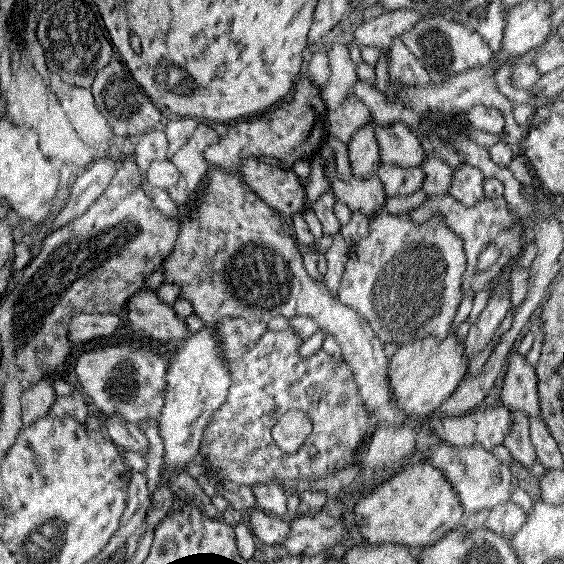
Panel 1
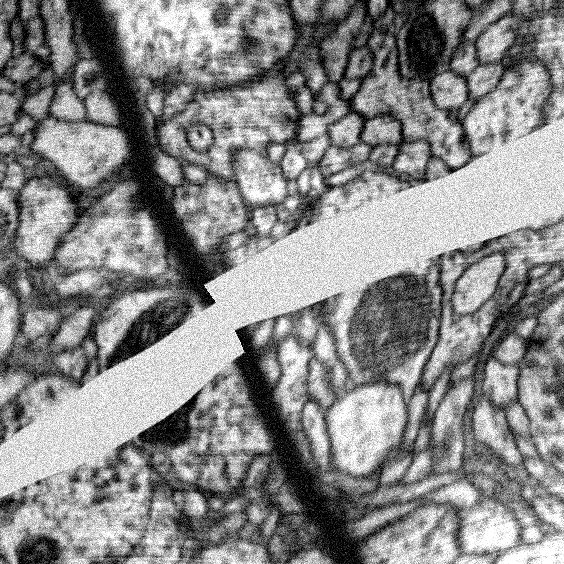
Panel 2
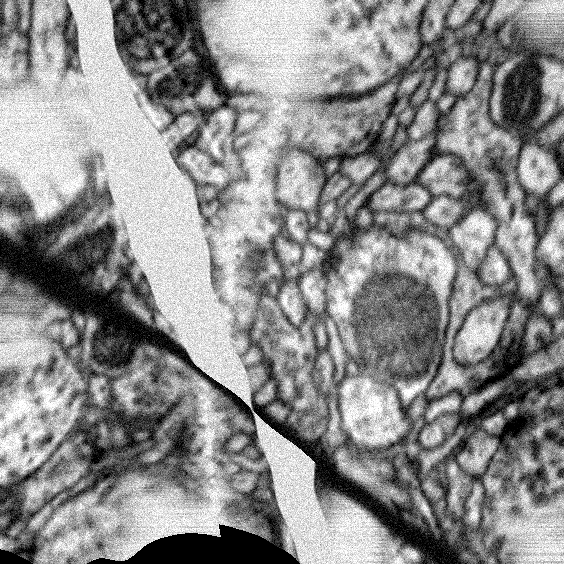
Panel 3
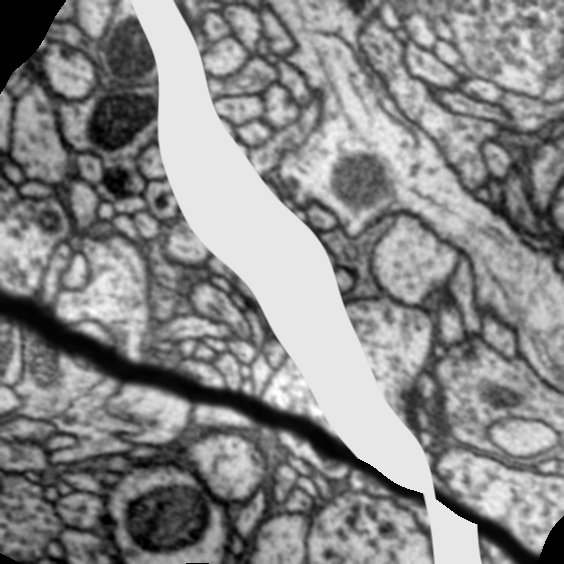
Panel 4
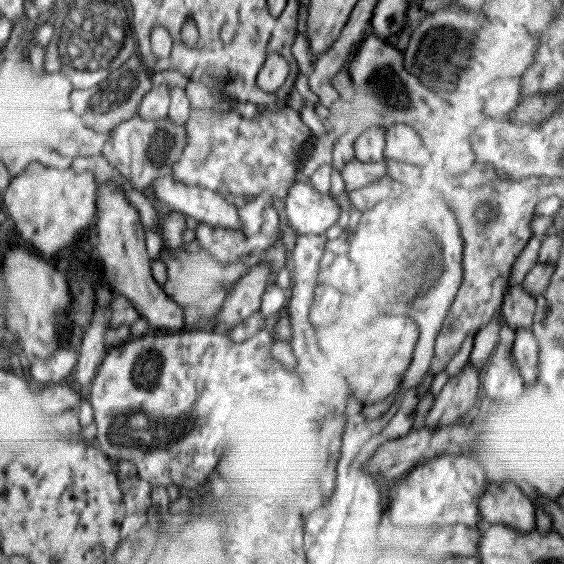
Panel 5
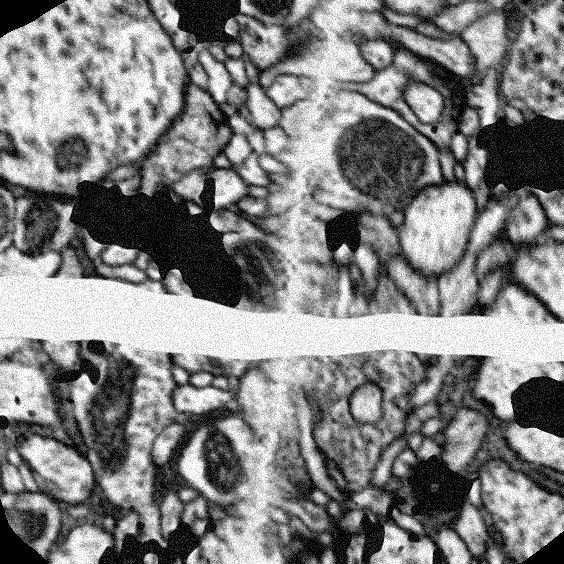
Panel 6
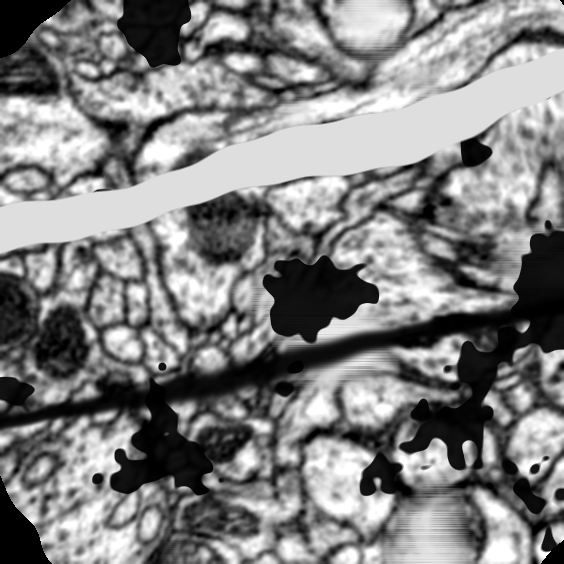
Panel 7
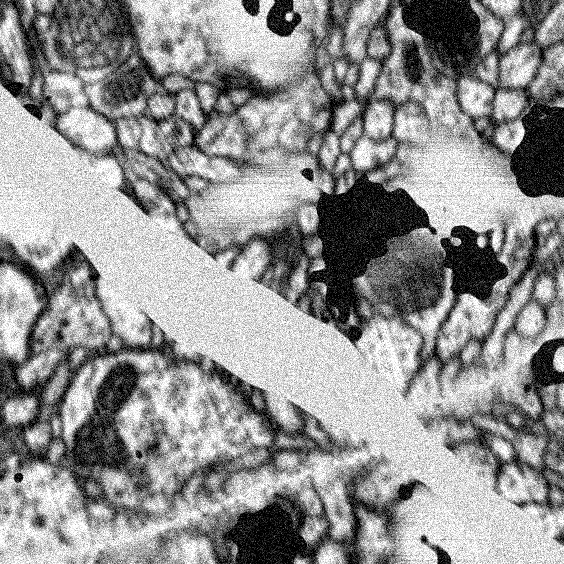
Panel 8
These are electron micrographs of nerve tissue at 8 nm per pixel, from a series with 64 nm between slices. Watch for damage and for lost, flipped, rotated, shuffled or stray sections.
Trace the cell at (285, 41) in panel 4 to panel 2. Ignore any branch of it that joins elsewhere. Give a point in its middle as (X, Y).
(483, 80)

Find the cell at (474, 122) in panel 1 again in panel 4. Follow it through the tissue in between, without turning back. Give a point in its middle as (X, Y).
(224, 57)

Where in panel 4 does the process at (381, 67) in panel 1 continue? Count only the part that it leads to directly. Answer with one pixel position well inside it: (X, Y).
(156, 162)

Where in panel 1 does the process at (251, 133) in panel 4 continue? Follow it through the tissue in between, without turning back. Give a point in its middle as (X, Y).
(439, 176)

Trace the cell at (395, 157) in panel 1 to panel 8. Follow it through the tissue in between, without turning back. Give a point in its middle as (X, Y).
(411, 124)

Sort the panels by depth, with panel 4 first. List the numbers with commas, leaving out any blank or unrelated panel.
4, 7, 5, 8, 2, 3, 6, 1

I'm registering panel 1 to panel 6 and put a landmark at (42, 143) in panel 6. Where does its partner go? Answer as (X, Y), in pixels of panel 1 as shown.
(152, 46)

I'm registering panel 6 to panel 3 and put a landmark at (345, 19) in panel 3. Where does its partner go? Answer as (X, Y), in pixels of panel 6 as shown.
(105, 77)

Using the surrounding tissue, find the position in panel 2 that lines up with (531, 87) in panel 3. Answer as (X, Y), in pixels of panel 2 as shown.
(425, 36)

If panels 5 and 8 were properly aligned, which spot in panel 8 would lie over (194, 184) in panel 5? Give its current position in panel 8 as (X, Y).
(213, 156)

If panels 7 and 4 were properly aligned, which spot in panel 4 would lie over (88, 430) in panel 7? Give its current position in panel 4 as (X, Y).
(28, 213)

